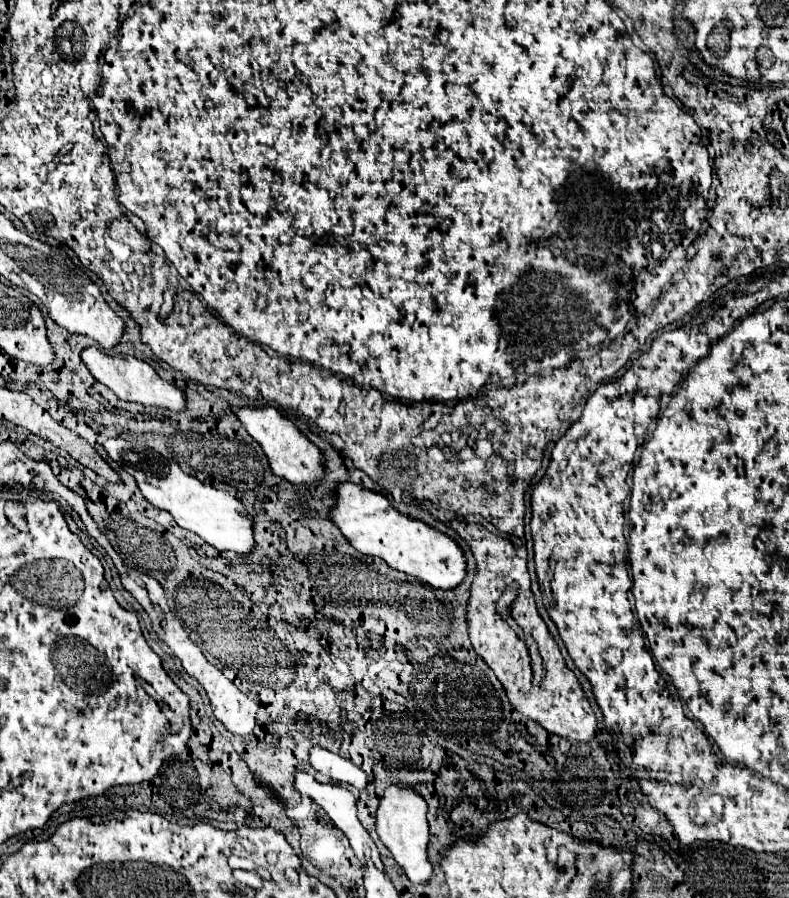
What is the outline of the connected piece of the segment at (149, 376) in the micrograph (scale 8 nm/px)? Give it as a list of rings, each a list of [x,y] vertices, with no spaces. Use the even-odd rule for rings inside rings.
[[[87,347],[81,351],[81,359],[83,359],[85,367],[89,369],[89,373],[99,383],[107,385],[123,401],[133,401],[133,403],[141,403],[141,405],[155,405],[155,407],[171,409],[171,411],[185,409],[183,391],[177,389],[175,385],[167,383],[165,379],[161,379],[149,363],[145,363],[133,355],[107,355],[107,353],[99,351],[97,347]]]

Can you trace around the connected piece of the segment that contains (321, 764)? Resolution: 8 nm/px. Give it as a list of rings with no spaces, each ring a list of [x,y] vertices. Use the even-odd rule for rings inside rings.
[[[311,745],[311,749],[309,749],[309,765],[315,771],[331,777],[333,781],[351,785],[355,789],[367,787],[367,775],[359,767],[355,767],[351,761],[343,759],[341,755],[323,749],[321,745]]]

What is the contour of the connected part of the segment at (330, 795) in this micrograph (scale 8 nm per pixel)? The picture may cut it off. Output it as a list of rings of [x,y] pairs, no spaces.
[[[295,771],[295,773],[293,773],[293,787],[295,787],[295,791],[299,791],[301,795],[307,795],[309,799],[313,799],[313,801],[329,815],[329,819],[335,823],[335,827],[341,829],[341,831],[347,835],[347,839],[349,839],[353,851],[355,851],[355,853],[361,853],[361,859],[363,859],[363,861],[365,861],[365,855],[369,855],[369,859],[373,859],[373,863],[377,863],[377,867],[383,869],[383,863],[381,863],[381,859],[379,859],[379,851],[377,851],[373,839],[369,837],[369,833],[365,831],[365,827],[363,827],[363,825],[359,823],[359,819],[357,819],[355,797],[353,797],[353,793],[351,793],[347,787],[331,785],[331,783],[319,783],[313,775],[309,775],[309,773],[305,773],[305,771]]]

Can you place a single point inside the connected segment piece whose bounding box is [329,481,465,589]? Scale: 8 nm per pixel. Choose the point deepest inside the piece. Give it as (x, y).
(369, 523)

